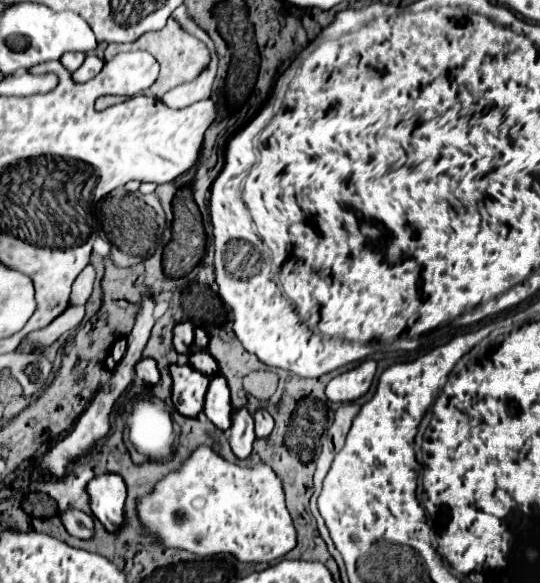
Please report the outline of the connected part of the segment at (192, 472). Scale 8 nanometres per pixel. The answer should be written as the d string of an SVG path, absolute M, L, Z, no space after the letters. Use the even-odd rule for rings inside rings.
M206 445L198 447L190 459L184 461L178 473L166 475L154 487L154 493L138 503L138 513L146 531L158 535L166 547L180 547L196 555L230 553L240 561L270 563L296 547L296 531L284 505L282 483L274 471L260 459L250 461L248 467L228 463Z

